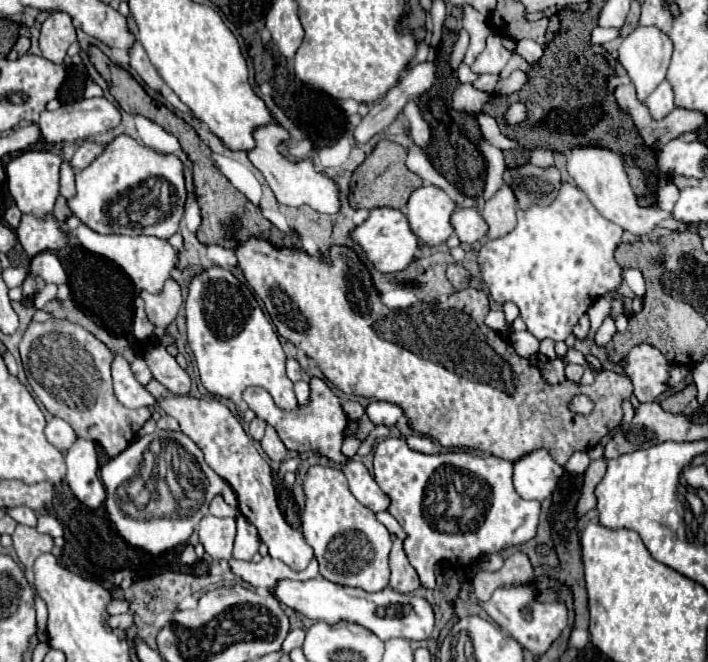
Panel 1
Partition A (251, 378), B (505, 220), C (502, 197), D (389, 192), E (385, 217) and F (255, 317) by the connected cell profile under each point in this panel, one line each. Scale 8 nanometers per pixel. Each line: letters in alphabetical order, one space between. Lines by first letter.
A F
B C
D
E

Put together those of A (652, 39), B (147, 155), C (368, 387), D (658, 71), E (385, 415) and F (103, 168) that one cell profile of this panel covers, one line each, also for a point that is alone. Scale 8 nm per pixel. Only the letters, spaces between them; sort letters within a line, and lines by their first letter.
A D
B F
C
E

